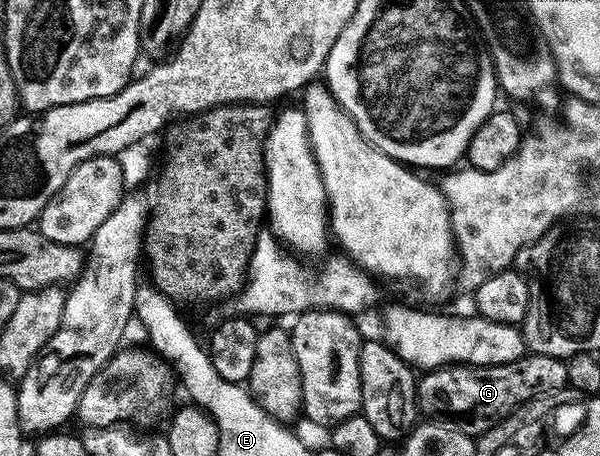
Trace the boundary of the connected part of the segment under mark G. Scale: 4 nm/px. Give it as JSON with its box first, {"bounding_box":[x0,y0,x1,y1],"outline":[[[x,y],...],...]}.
{"bounding_box":[417,352,568,439],"outline":[[[527,352],[526,356],[512,363],[499,365],[460,365],[457,363],[443,365],[440,369],[423,372],[417,378],[418,412],[427,421],[435,421],[444,427],[452,427],[452,431],[460,431],[476,439],[481,433],[490,429],[491,423],[503,421],[514,409],[519,409],[523,403],[530,401],[533,397],[543,397],[546,393],[567,388],[567,379],[568,371],[563,358],[532,352]]]}

